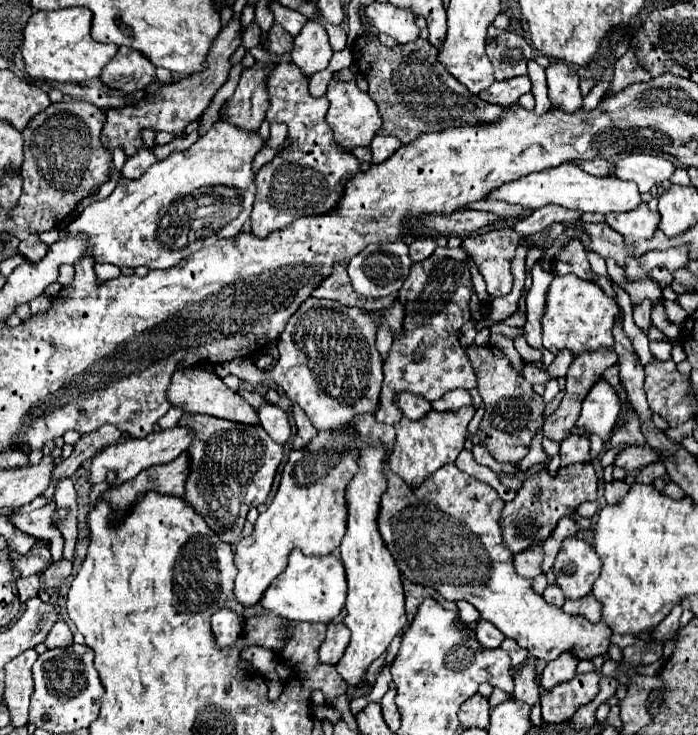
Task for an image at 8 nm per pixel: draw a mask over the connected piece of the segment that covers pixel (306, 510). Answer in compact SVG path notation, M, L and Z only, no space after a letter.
M369 414L357 418L355 430L345 430L345 434L319 432L309 446L289 454L275 498L269 508L259 514L253 534L241 538L235 548L235 566L239 568L239 574L233 592L243 606L255 606L261 602L269 584L285 570L287 554L293 548L313 556L327 556L339 548L347 526L343 492L349 478L357 472L357 462L353 458L353 432L357 432L363 442L383 442L389 456L395 430L393 426L379 424L375 416Z

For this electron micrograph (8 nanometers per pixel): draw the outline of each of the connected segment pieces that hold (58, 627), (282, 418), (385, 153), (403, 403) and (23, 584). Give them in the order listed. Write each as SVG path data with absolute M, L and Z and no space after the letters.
M57 620L53 624L53 630L49 630L47 638L45 638L45 646L47 648L65 648L65 646L71 646L73 644L73 634L69 630L69 626L65 624L65 620Z
M265 404L259 410L259 420L261 426L265 428L265 432L279 444L285 444L291 438L291 426L289 426L289 418L287 412L281 410L275 404Z
M375 136L371 142L371 152L373 152L373 162L379 164L383 160L387 160L397 148L401 146L401 142L393 136Z
M399 394L399 406L403 416L407 416L409 420L421 420L425 418L433 406L429 402L425 402L425 398L417 398L415 394Z
M29 576L29 578L19 578L17 586L19 586L19 596L27 600L27 598L39 594L41 582L39 582L39 576Z

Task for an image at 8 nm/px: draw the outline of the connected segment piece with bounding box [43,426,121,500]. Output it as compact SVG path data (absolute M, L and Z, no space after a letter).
M101 426L101 428L97 428L95 432L81 436L81 438L75 442L75 446L73 446L73 454L71 454L65 462L59 462L59 464L55 466L51 484L49 484L49 488L43 492L43 496L45 496L47 500L53 500L53 496L55 496L55 486L57 486L57 482L59 482L61 478L71 478L71 476L75 474L75 470L77 470L83 462L91 460L93 454L97 454L97 452L103 450L105 446L115 444L119 438L121 438L121 432L119 432L115 426Z

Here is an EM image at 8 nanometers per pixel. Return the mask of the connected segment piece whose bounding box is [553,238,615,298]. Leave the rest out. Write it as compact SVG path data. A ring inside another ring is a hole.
M571 238L571 242L559 252L559 256L555 258L555 266L553 266L555 274L557 276L565 276L565 274L575 274L579 276L581 280L589 280L589 282L595 282L603 288L605 294L613 296L615 298L615 292L611 288L611 282L603 276L597 276L591 272L589 268L589 260L587 260L587 254L585 254L585 248L581 246L581 242L577 238Z

